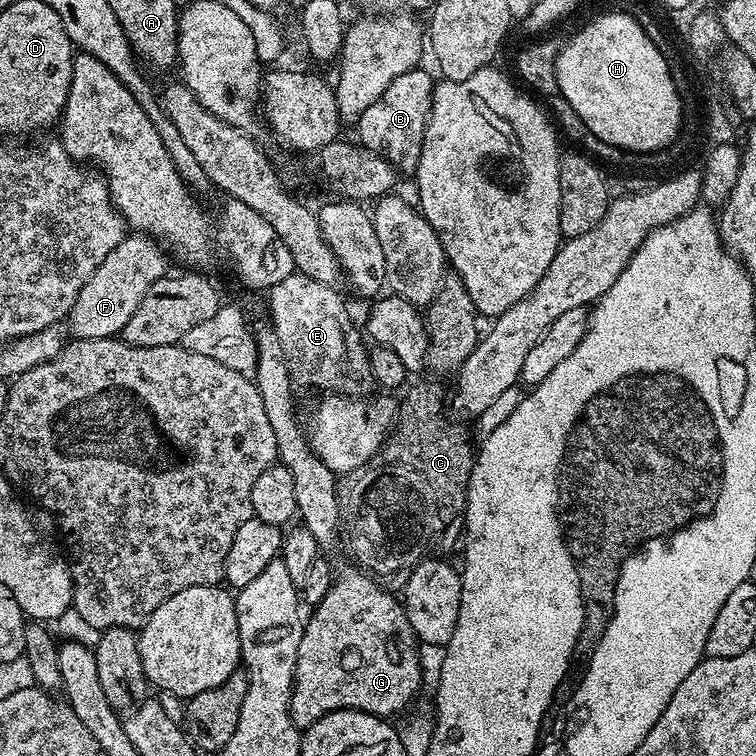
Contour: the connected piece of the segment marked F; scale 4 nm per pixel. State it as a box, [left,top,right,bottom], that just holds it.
[66,234,165,340]

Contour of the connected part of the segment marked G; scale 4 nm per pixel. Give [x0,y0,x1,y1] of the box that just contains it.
[290,566,424,730]

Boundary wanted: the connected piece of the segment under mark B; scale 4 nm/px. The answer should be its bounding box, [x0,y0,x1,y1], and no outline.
[358,66,434,174]

